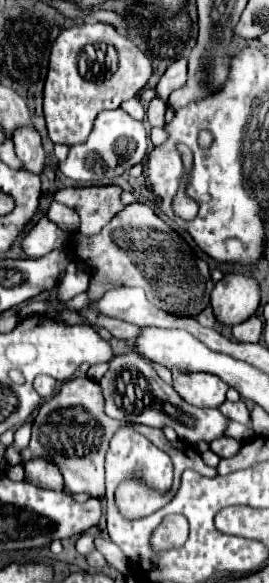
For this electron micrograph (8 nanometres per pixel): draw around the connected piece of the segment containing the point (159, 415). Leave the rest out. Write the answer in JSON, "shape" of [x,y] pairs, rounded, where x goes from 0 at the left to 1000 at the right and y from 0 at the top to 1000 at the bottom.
{"shape":[[[502,600],[428,611],[405,621],[405,635],[368,652],[368,659],[390,679],[390,707],[413,717],[487,727],[546,727],[576,734],[636,731],[658,748],[703,762],[732,762],[747,755],[784,758],[836,744],[836,734],[859,727],[859,720],[836,717],[814,703],[732,700],[673,686],[673,679],[658,679],[658,672],[584,645],[584,638],[554,628],[554,617],[539,617]]]}

